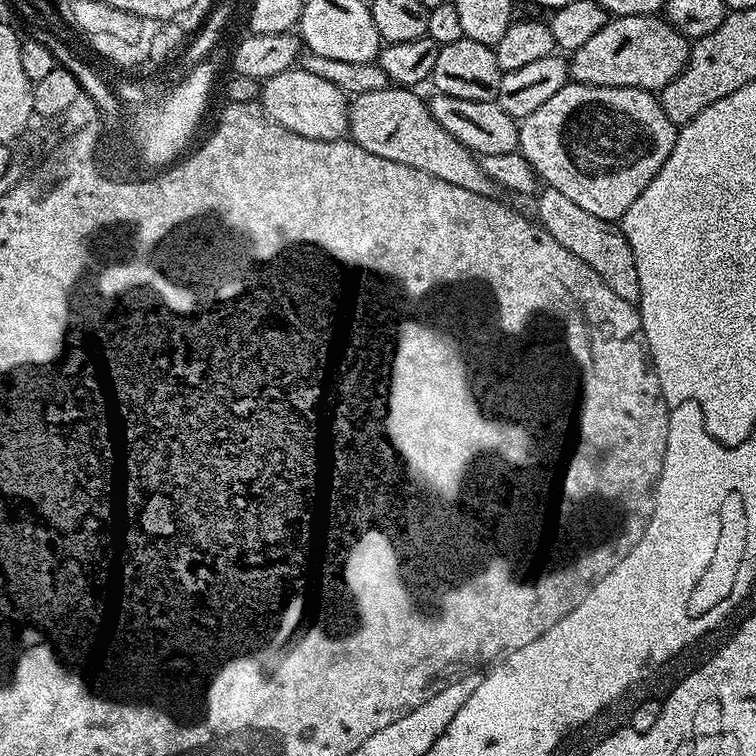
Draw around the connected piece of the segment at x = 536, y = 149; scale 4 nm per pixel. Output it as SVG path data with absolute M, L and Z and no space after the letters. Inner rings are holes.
M575 82L564 84L562 90L542 102L534 114L519 121L519 126L518 150L528 159L537 177L547 187L558 190L558 194L566 194L574 206L582 206L589 214L613 222L630 210L634 198L638 198L638 194L650 186L658 170L662 170L666 158L670 158L670 150L674 150L678 131L651 92L626 86L590 86Z

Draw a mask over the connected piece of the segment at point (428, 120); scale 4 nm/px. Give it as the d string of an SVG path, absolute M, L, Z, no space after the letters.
M389 86L382 90L370 90L370 94L352 96L348 110L348 132L352 143L362 146L362 150L370 150L370 154L378 154L378 158L402 162L406 166L414 166L414 170L426 170L426 174L434 174L434 178L442 178L442 182L450 182L450 186L462 186L462 190L470 190L479 196L492 196L494 185L482 170L476 153L462 146L458 138L450 138L450 134L434 122L428 113L428 100L418 93L403 86Z

